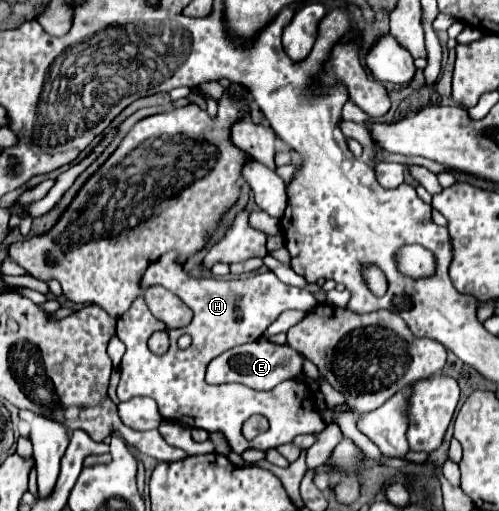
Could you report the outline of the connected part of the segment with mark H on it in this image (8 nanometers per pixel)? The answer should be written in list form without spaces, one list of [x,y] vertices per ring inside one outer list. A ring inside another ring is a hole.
[[[164,254],[152,262],[152,266],[148,266],[144,278],[140,280],[140,288],[144,290],[148,286],[166,286],[194,312],[194,318],[184,328],[168,328],[164,322],[152,316],[144,298],[138,296],[130,310],[117,319],[116,335],[126,346],[119,366],[120,381],[116,391],[121,402],[134,396],[154,398],[162,418],[188,424],[192,428],[202,428],[210,434],[220,432],[228,442],[228,448],[236,454],[242,454],[250,448],[276,448],[280,444],[292,442],[298,434],[318,434],[326,428],[326,422],[316,410],[312,390],[302,380],[286,380],[270,392],[258,392],[242,384],[212,386],[204,378],[206,366],[212,358],[228,348],[258,340],[264,330],[280,316],[280,312],[290,308],[308,312],[312,306],[316,306],[316,300],[308,290],[282,284],[270,270],[232,280],[218,276],[192,276],[184,270],[184,264],[180,258],[176,258],[176,254]],[[158,330],[168,332],[170,338],[170,348],[162,356],[148,350],[148,338]],[[182,334],[192,336],[192,344],[186,350],[180,350],[176,344]],[[252,414],[266,416],[270,426],[254,440],[246,440],[242,436],[242,424]]]

